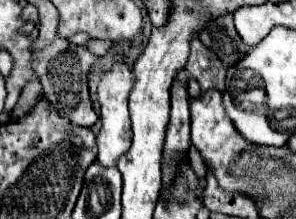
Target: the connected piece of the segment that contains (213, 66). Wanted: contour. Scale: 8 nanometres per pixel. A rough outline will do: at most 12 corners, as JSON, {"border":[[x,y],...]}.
{"border":[[198,36],[184,70],[204,90],[224,92],[226,68]]}

